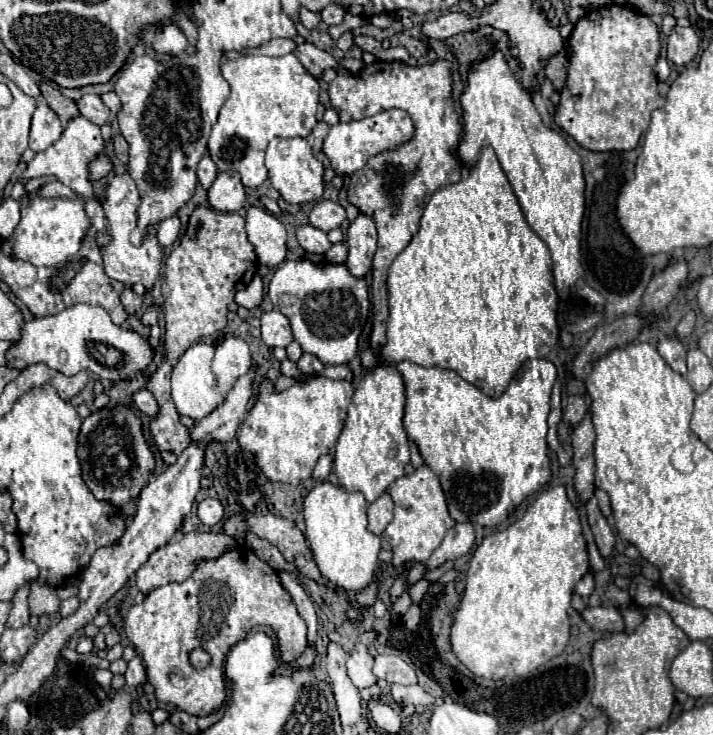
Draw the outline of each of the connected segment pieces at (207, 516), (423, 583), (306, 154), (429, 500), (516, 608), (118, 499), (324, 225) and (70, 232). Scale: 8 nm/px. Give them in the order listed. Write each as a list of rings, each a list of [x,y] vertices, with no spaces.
[[[206,497],[198,503],[198,519],[208,527],[216,525],[222,519],[222,515],[224,515],[224,509],[222,509],[222,503],[218,499]]]
[[[420,579],[416,585],[412,585],[412,587],[410,587],[410,597],[412,597],[412,601],[414,601],[414,603],[420,603],[422,595],[428,591],[428,587],[430,587],[430,581],[428,581],[428,579]]]
[[[272,139],[266,149],[266,167],[270,183],[290,205],[310,203],[324,195],[324,165],[306,139]]]
[[[428,465],[418,467],[412,475],[404,475],[396,479],[390,487],[388,493],[394,501],[394,519],[388,523],[384,531],[384,539],[392,545],[394,559],[404,563],[404,561],[426,561],[434,549],[442,543],[444,533],[456,525],[456,521],[448,515],[446,507],[446,497],[442,493],[438,477],[432,473]]]
[[[562,485],[542,491],[528,507],[524,517],[512,523],[506,531],[496,531],[476,547],[468,565],[466,589],[458,609],[452,613],[452,649],[456,657],[476,675],[484,679],[526,677],[540,665],[558,657],[568,645],[572,591],[574,585],[588,573],[587,544],[582,535],[580,515],[568,501]]]
[[[106,405],[104,409],[94,409],[82,421],[78,435],[78,457],[84,483],[94,497],[108,501],[118,509],[140,495],[156,467],[156,455],[144,437],[142,421],[138,419],[136,409],[126,405]]]
[[[320,199],[312,211],[310,211],[310,225],[322,229],[322,231],[332,231],[336,227],[342,225],[342,221],[346,219],[346,211],[340,203],[336,201],[328,201],[328,199]]]
[[[28,195],[22,201],[22,219],[14,229],[12,243],[18,259],[30,261],[34,265],[52,267],[60,261],[66,261],[80,249],[90,223],[84,213],[84,201],[66,201],[66,199],[44,199],[40,195]]]

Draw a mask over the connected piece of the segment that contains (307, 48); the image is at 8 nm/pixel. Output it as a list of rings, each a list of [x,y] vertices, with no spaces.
[[[300,43],[300,45],[296,47],[294,55],[302,61],[302,65],[317,79],[321,77],[324,69],[329,68],[335,69],[340,75],[351,74],[348,70],[341,68],[329,52],[314,47],[312,43]]]

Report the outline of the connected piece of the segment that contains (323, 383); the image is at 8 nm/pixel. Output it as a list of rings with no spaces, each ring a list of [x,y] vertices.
[[[312,377],[310,381],[296,383],[284,391],[274,391],[274,381],[262,379],[258,389],[258,399],[242,423],[238,433],[238,443],[244,451],[256,457],[262,473],[270,481],[298,485],[306,481],[322,455],[332,453],[352,399],[354,385],[348,381],[332,381],[328,377]]]

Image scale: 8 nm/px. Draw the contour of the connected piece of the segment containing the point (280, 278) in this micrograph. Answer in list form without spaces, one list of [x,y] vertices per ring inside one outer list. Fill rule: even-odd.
[[[308,259],[284,261],[270,279],[268,297],[288,317],[302,351],[316,355],[324,365],[342,365],[356,357],[358,337],[370,315],[368,283],[364,277],[352,277],[346,265],[316,265]]]

